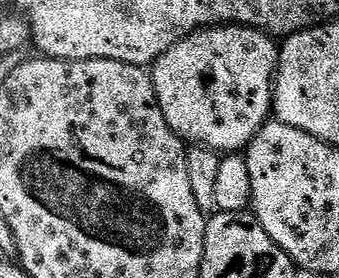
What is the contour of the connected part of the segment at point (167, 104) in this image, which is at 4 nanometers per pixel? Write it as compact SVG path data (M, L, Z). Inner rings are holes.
M220 25L208 27L202 31L192 31L180 43L167 50L163 56L155 60L150 68L151 84L155 86L155 96L161 105L161 113L165 113L165 121L176 131L180 139L191 145L207 147L211 151L220 153L239 153L242 152L264 123L268 122L269 116L273 111L273 84L275 82L275 69L279 65L279 47L276 40L265 31L259 31L255 27L240 27L238 25Z

